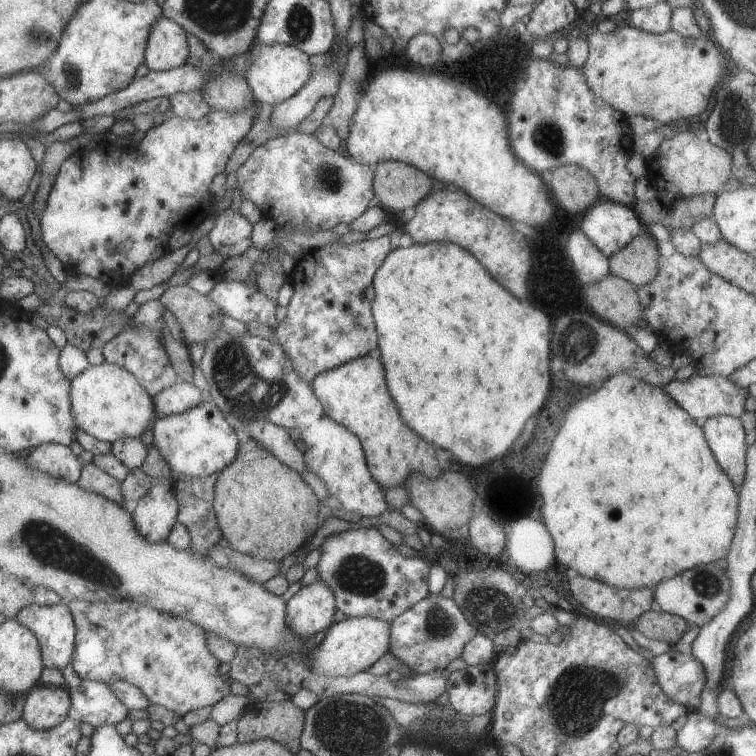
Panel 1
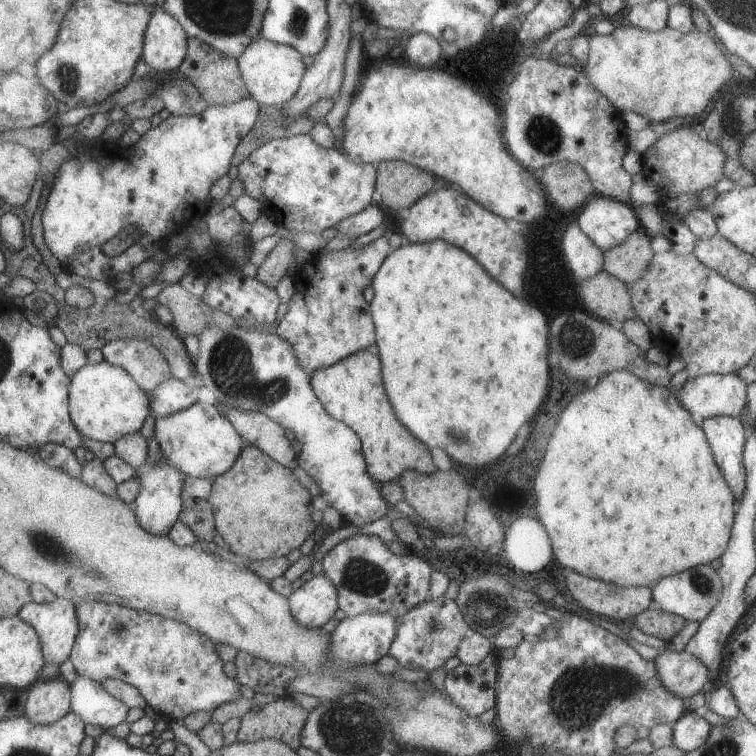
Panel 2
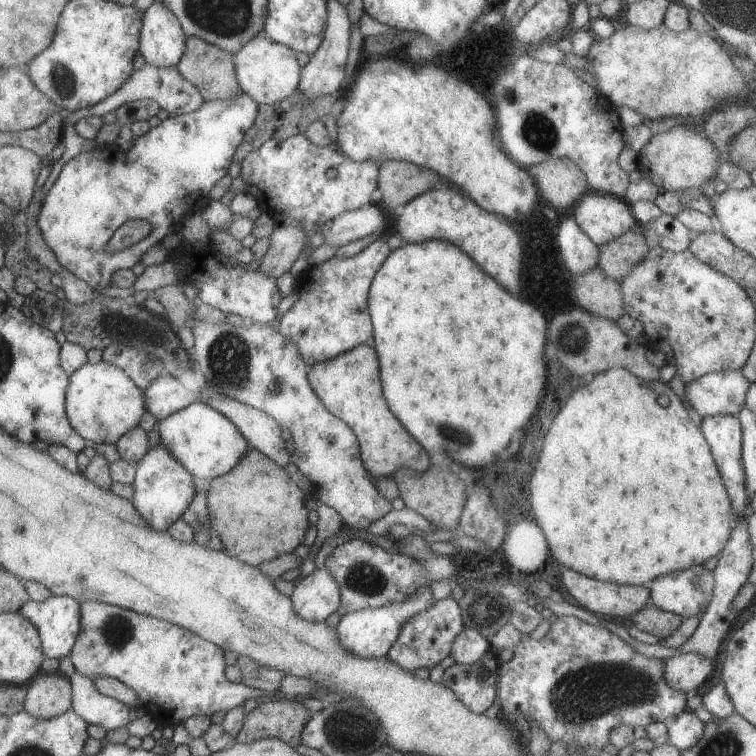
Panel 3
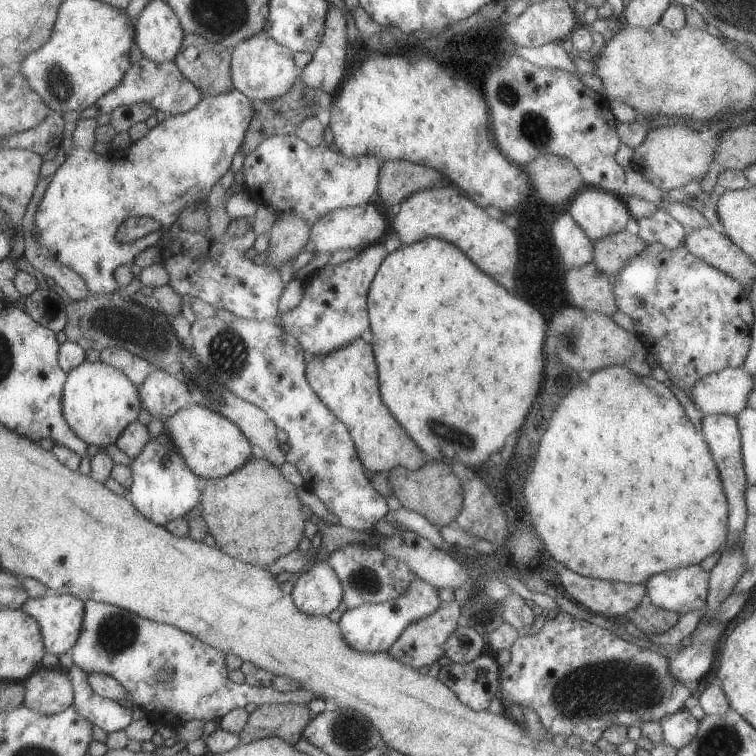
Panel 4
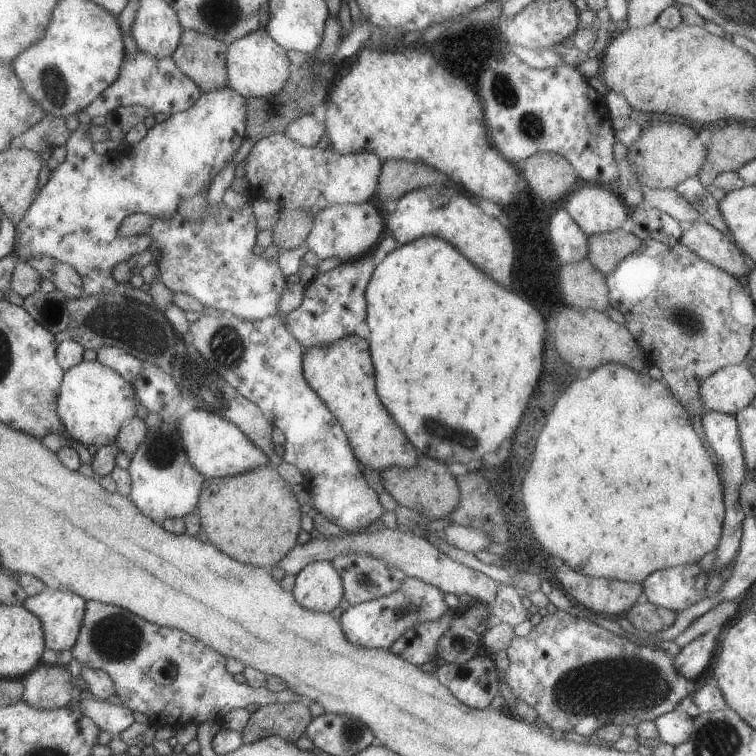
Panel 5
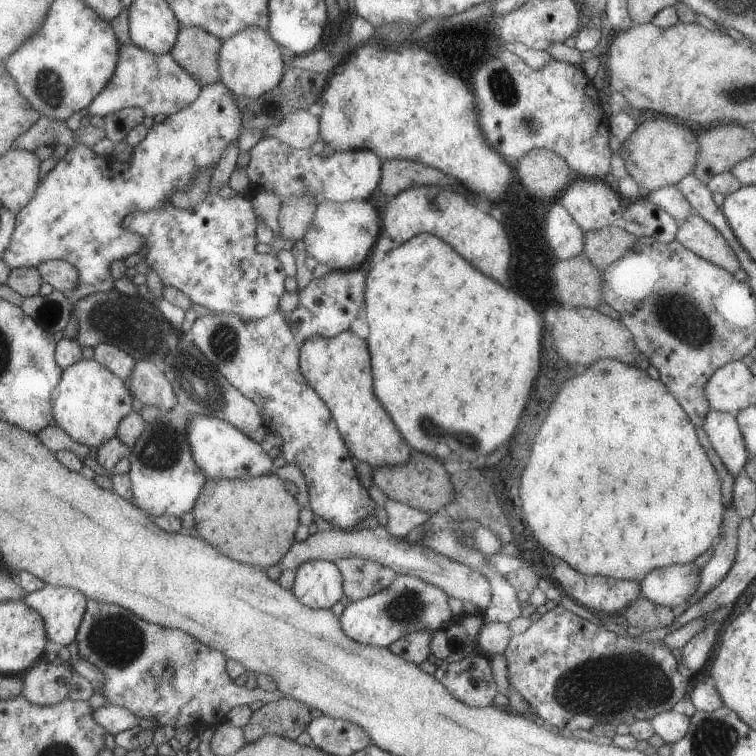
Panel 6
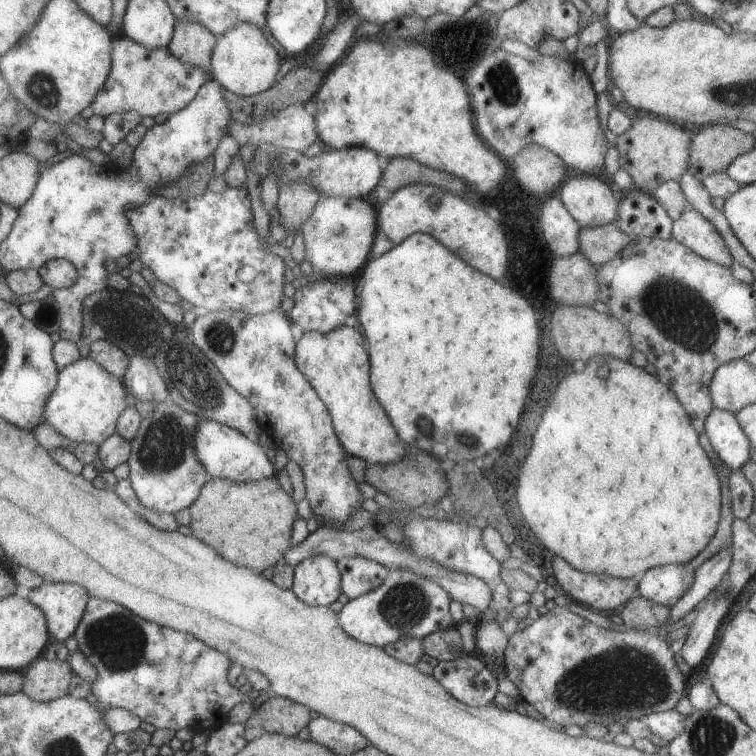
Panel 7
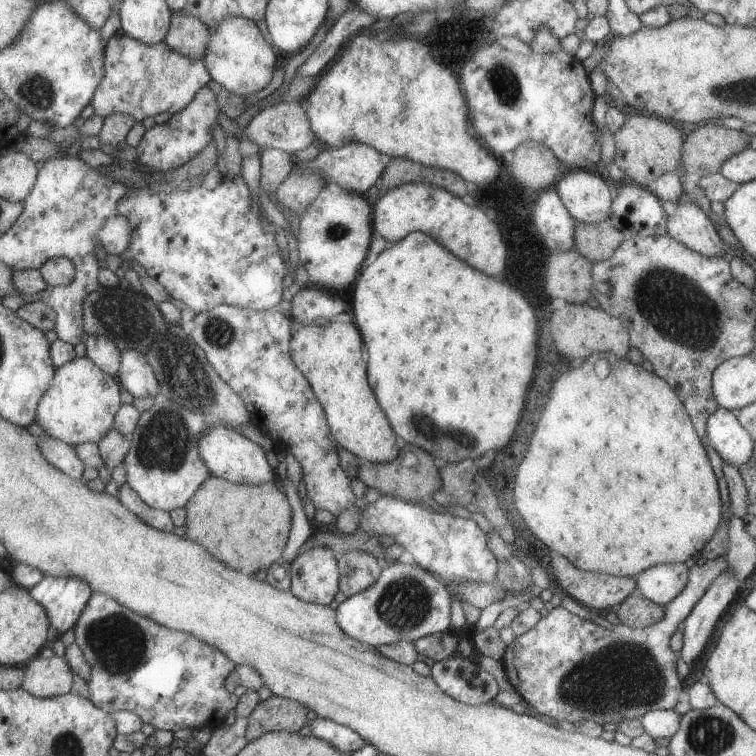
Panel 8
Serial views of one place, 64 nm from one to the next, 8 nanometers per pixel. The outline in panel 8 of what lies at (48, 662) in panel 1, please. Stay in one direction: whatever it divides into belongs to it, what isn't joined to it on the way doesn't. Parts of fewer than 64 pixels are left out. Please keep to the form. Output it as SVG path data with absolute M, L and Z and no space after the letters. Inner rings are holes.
M43 576L28 594L45 610L51 633L62 635L73 629L92 591L87 582L79 578Z

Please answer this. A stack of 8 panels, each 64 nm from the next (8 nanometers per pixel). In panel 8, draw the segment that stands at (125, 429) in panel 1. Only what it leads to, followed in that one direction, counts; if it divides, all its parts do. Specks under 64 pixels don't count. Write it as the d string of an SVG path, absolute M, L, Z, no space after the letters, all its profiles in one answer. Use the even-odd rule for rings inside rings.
M73 358L53 372L51 386L39 398L35 408L35 424L50 438L67 445L97 442L113 428L115 410L121 406L121 386L115 377L104 374L89 358Z

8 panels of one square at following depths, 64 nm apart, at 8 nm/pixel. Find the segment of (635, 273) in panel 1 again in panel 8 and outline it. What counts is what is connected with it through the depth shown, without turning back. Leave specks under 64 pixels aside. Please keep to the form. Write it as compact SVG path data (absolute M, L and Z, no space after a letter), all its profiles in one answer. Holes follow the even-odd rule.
M609 218L598 223L575 222L574 248L592 263L608 259L625 239Z

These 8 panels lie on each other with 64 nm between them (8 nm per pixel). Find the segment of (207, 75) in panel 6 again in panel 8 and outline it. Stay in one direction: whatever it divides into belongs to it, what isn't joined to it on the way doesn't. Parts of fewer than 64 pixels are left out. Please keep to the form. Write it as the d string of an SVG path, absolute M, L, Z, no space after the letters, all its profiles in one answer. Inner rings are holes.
M171 12L169 28L163 42L181 56L202 60L209 32L199 18L181 12Z

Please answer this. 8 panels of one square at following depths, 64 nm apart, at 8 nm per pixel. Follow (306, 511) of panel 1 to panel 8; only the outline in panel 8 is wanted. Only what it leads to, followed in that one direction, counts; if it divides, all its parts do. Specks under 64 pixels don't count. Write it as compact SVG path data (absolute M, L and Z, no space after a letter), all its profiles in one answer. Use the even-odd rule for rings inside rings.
M211 476L191 494L184 508L187 538L203 546L227 566L243 570L243 574L267 569L283 555L291 510L278 483L239 485Z

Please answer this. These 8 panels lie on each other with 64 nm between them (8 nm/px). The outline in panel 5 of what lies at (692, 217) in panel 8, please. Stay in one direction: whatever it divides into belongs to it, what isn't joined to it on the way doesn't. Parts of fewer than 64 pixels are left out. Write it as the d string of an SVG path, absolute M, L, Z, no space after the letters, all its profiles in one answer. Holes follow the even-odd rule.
M704 220L683 227L679 242L700 259L735 278L749 274L750 261L747 256L729 236L719 232Z

